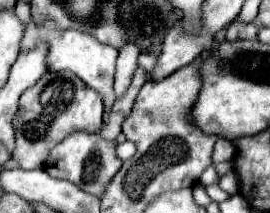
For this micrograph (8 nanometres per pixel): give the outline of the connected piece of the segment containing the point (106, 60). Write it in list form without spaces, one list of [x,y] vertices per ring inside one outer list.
[[[31,19],[27,29],[25,29],[25,37],[21,41],[21,49],[31,49],[39,39],[47,39],[49,43],[49,53],[47,53],[47,67],[51,71],[73,71],[79,79],[83,79],[89,87],[97,89],[103,95],[105,101],[105,113],[111,109],[113,101],[115,101],[115,93],[113,93],[113,75],[115,75],[115,61],[117,61],[117,49],[111,45],[103,45],[99,43],[93,35],[89,33],[81,33],[75,29],[67,29],[67,31],[59,31],[57,27],[35,27],[35,21]]]

